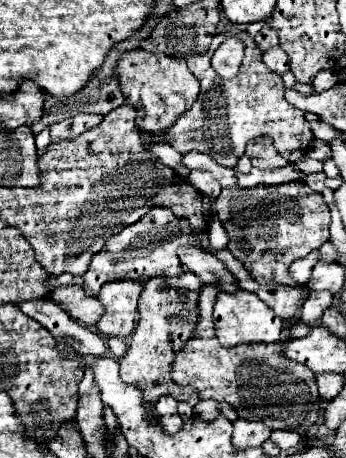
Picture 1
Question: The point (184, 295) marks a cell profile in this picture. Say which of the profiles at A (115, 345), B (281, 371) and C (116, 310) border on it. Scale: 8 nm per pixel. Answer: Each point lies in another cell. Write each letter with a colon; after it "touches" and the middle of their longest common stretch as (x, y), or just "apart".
A: touches (125, 355)
B: touches (182, 347)
C: touches (137, 307)

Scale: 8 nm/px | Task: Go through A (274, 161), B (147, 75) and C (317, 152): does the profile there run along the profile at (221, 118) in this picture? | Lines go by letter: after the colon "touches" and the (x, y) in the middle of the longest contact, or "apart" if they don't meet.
A: touches (258, 136)
B: touches (194, 100)
C: touches (310, 144)

